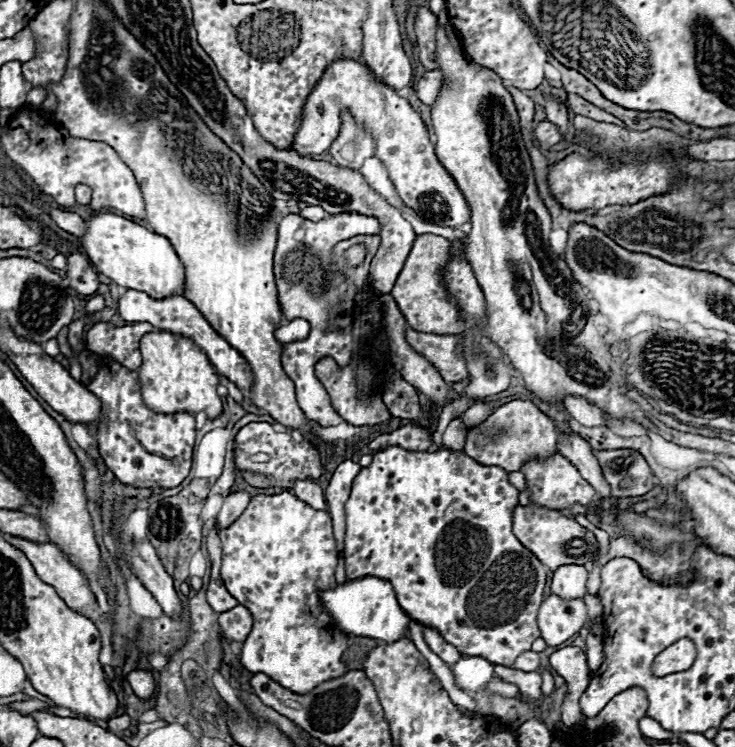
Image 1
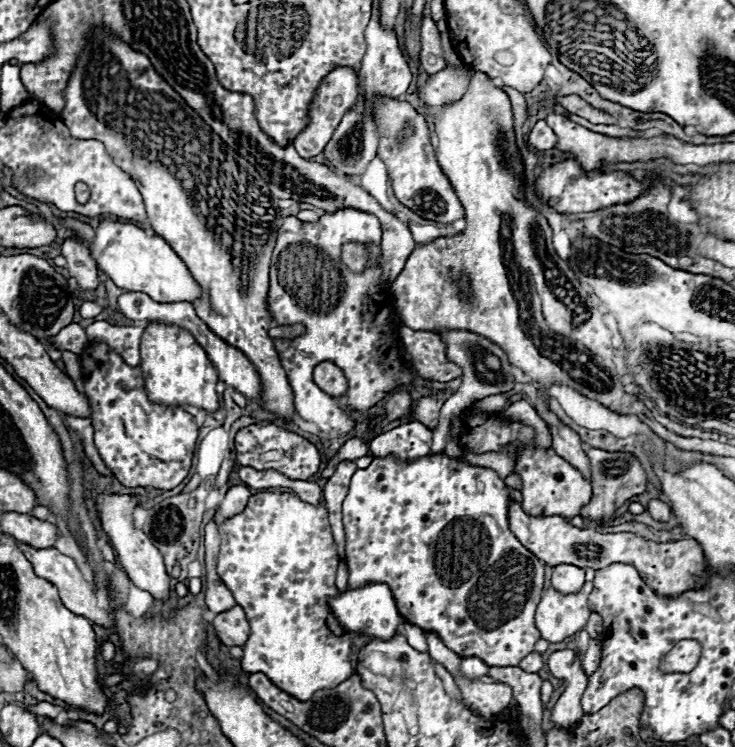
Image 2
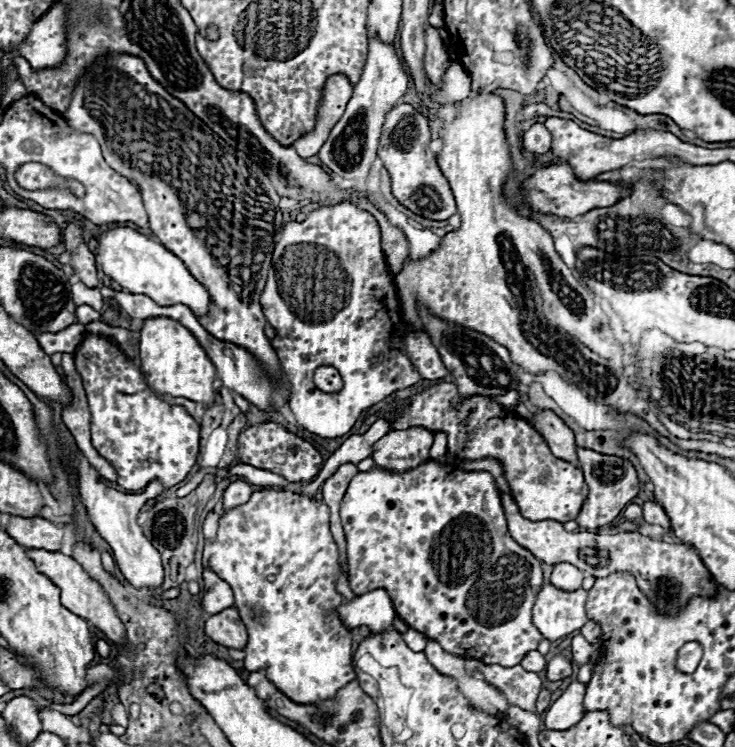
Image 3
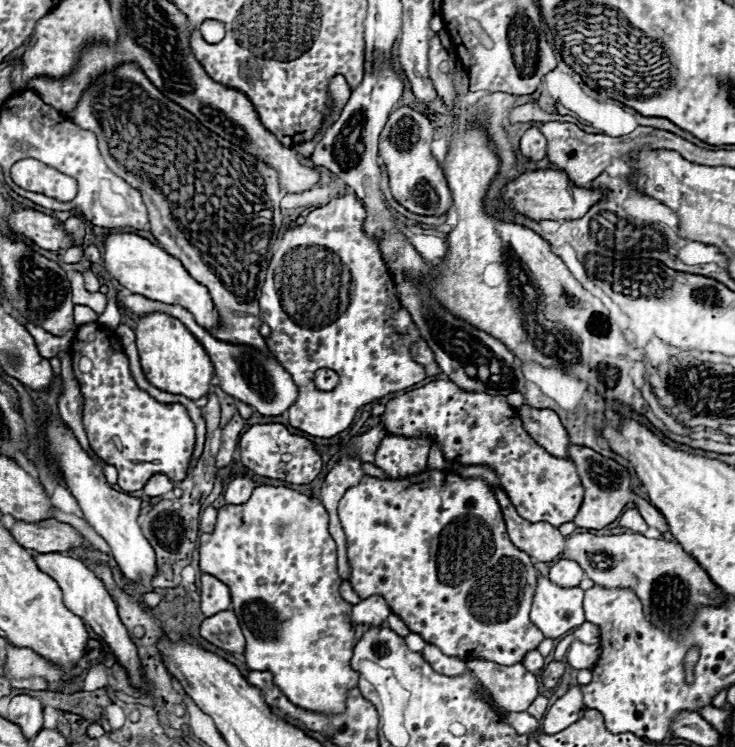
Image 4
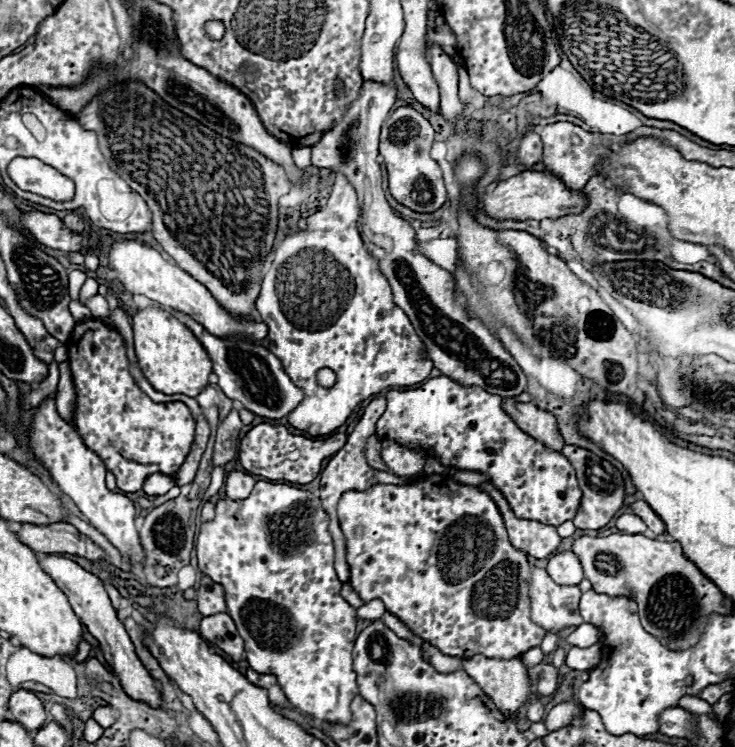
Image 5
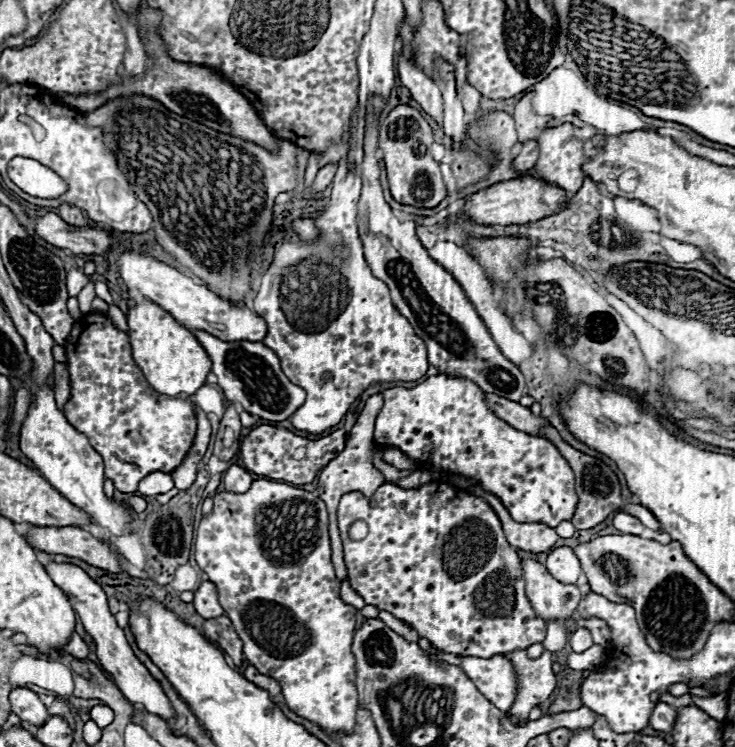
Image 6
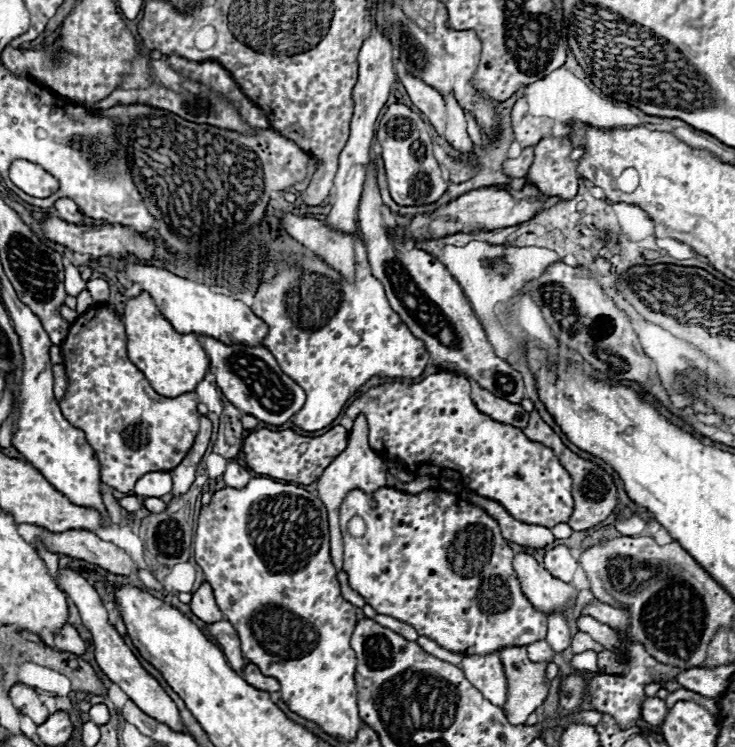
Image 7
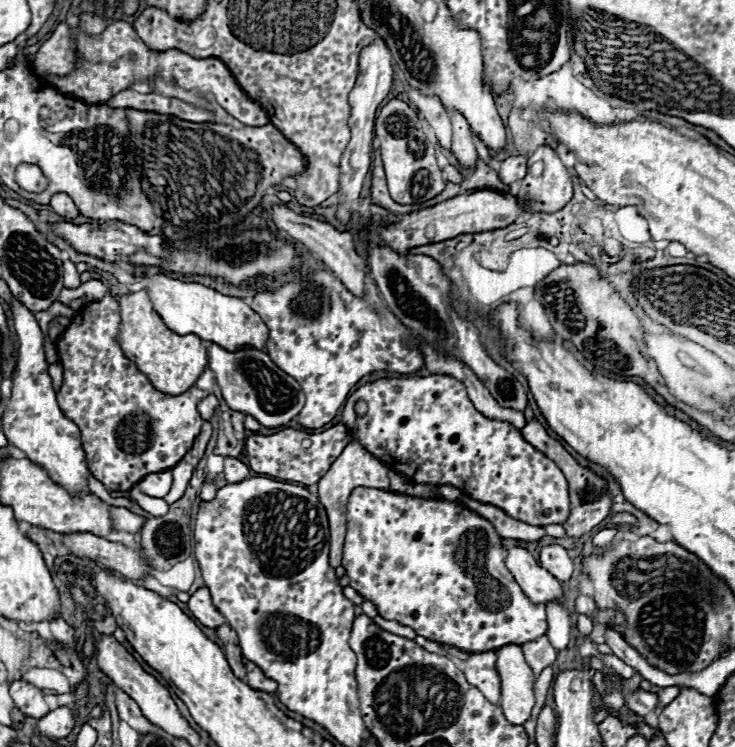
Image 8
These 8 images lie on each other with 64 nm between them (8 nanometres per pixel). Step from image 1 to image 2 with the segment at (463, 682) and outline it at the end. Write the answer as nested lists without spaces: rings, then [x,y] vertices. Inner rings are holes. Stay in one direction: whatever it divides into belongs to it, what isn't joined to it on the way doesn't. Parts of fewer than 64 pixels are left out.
[[[470,656],[470,658],[462,658],[462,662],[460,662],[460,672],[462,672],[462,676],[466,678],[466,680],[482,680],[484,676],[488,676],[488,664],[486,662],[482,662],[480,658],[474,658],[474,656]]]

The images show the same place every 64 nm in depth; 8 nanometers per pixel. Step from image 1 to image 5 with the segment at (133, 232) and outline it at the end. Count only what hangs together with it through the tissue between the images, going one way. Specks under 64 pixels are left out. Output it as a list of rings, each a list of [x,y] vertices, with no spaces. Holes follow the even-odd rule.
[[[118,240],[110,246],[108,262],[110,262],[110,268],[118,272],[118,280],[124,284],[124,288],[128,292],[142,294],[162,306],[170,306],[170,308],[176,308],[176,310],[192,316],[198,324],[202,324],[214,336],[226,338],[226,336],[242,334],[242,336],[250,336],[254,340],[262,340],[268,334],[268,326],[264,322],[252,322],[252,320],[240,322],[240,320],[232,318],[222,306],[218,306],[218,302],[212,298],[212,294],[206,290],[204,284],[196,282],[180,266],[166,260],[158,250],[154,250],[146,244],[140,244],[136,240]]]

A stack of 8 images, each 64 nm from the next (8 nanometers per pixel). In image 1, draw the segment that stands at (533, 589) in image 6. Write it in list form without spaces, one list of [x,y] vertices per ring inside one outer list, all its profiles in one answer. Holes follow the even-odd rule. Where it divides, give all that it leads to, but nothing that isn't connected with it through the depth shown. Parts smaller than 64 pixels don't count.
[[[548,596],[538,612],[538,626],[548,646],[558,646],[584,628],[587,607],[583,599],[564,600]]]

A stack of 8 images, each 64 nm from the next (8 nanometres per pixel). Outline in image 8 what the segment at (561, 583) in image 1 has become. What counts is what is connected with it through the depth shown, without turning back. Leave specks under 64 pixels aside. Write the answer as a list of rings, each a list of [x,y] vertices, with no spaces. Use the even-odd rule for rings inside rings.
[[[554,544],[554,546],[544,546],[540,552],[540,566],[546,568],[552,576],[556,576],[560,582],[570,580],[574,572],[574,562],[568,556],[568,550]]]

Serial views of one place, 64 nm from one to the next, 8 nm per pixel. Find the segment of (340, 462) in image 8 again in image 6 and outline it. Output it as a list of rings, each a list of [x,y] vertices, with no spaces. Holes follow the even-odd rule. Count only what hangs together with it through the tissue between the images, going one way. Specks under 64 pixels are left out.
[[[374,394],[368,398],[360,418],[356,420],[354,428],[348,432],[348,438],[346,438],[346,448],[334,458],[330,460],[324,470],[320,472],[318,476],[318,492],[320,492],[320,498],[324,500],[326,508],[328,508],[328,514],[330,514],[330,540],[332,540],[332,562],[334,562],[334,568],[336,568],[336,576],[340,580],[344,580],[348,576],[348,570],[346,570],[346,564],[344,564],[344,552],[342,552],[342,540],[340,540],[340,532],[338,532],[338,524],[336,524],[336,508],[338,508],[338,502],[340,502],[340,496],[346,494],[346,492],[362,492],[366,496],[372,496],[374,490],[384,484],[384,476],[374,468],[372,460],[370,460],[370,448],[372,448],[372,434],[374,434],[374,420],[378,416],[378,412],[382,410],[384,406],[384,398],[382,394]]]

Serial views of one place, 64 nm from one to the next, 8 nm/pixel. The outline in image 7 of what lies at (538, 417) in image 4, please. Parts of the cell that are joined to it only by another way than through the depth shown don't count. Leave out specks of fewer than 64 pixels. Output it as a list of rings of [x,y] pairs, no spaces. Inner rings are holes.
[[[468,378],[468,380],[472,382],[472,398],[474,398],[476,406],[484,414],[492,416],[498,422],[504,422],[504,424],[510,424],[514,428],[520,428],[520,430],[524,430],[528,426],[528,412],[520,404],[512,404],[512,402],[508,402],[504,398],[498,398],[492,392],[482,390],[472,378]]]

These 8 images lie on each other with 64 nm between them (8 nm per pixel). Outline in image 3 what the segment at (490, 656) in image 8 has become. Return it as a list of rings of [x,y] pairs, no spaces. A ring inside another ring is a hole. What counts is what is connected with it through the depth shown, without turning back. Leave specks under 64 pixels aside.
[[[482,664],[480,672],[484,674],[488,684],[496,686],[498,690],[502,690],[506,694],[508,704],[520,706],[522,710],[530,710],[530,712],[538,714],[536,700],[538,700],[538,692],[542,688],[538,674],[528,672],[522,666],[504,668],[504,666],[496,666],[496,664]]]

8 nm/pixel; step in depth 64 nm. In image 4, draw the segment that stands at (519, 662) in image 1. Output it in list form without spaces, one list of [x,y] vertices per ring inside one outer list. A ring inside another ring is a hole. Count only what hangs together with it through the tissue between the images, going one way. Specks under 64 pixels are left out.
[[[532,650],[532,652],[528,652],[524,656],[524,662],[522,664],[526,666],[526,670],[536,672],[536,670],[542,670],[544,668],[544,658],[542,658],[542,654],[538,650]]]

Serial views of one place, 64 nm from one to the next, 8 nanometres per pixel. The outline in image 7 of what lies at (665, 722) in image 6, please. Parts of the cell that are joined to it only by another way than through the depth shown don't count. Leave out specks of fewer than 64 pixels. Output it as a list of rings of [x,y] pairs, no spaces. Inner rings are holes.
[[[646,698],[644,700],[644,704],[642,704],[642,718],[650,726],[654,726],[654,728],[662,726],[666,716],[668,716],[668,706],[666,706],[664,700],[660,700],[660,698]]]

